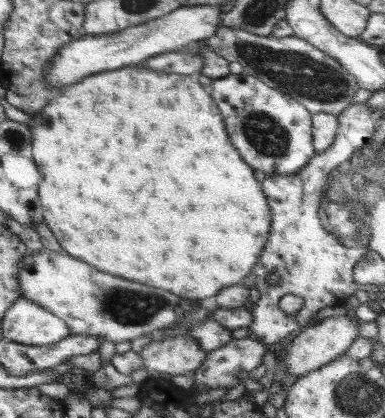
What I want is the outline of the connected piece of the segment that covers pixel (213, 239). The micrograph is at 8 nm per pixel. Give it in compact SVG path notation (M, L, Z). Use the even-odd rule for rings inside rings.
M127 66L123 70L101 72L65 90L63 96L55 98L41 114L37 114L31 120L29 126L35 134L33 156L41 166L41 172L45 174L45 182L41 184L41 206L45 210L45 224L51 228L51 232L59 238L61 246L69 254L109 274L131 278L133 282L145 282L149 286L157 286L173 294L181 294L183 298L205 300L211 304L217 298L217 290L221 292L227 286L241 286L245 278L253 276L255 266L261 262L261 256L269 246L273 230L275 214L269 204L271 198L265 194L263 182L257 180L255 168L243 160L243 156L237 152L237 146L233 146L233 140L229 140L219 104L213 98L209 98L207 90L197 82L195 76L161 74L143 66Z

